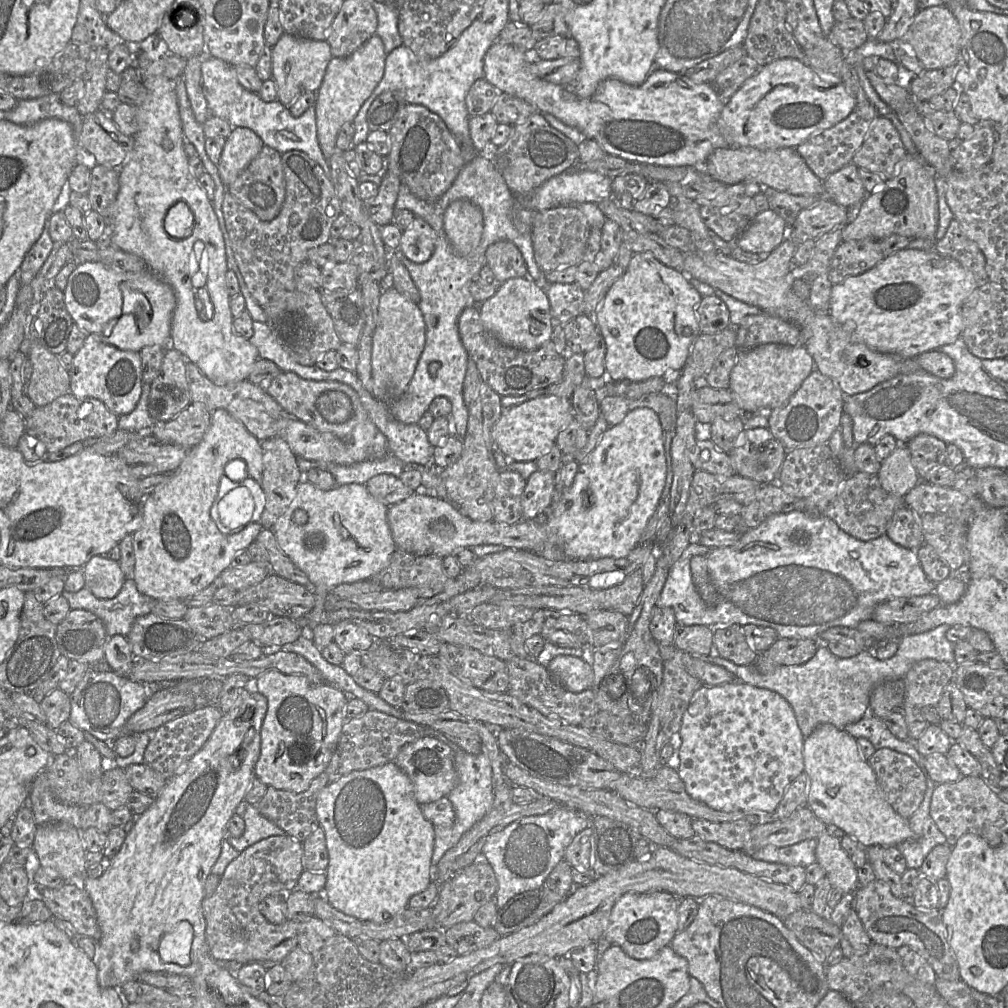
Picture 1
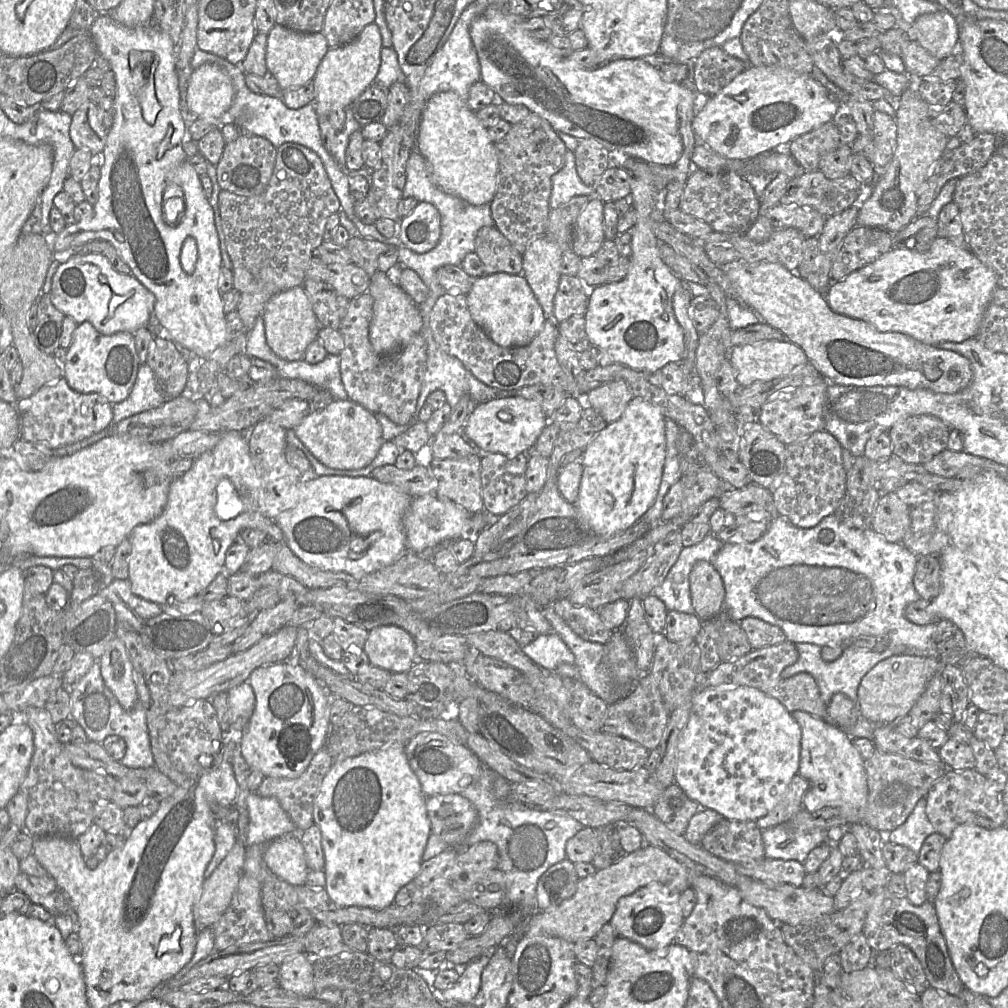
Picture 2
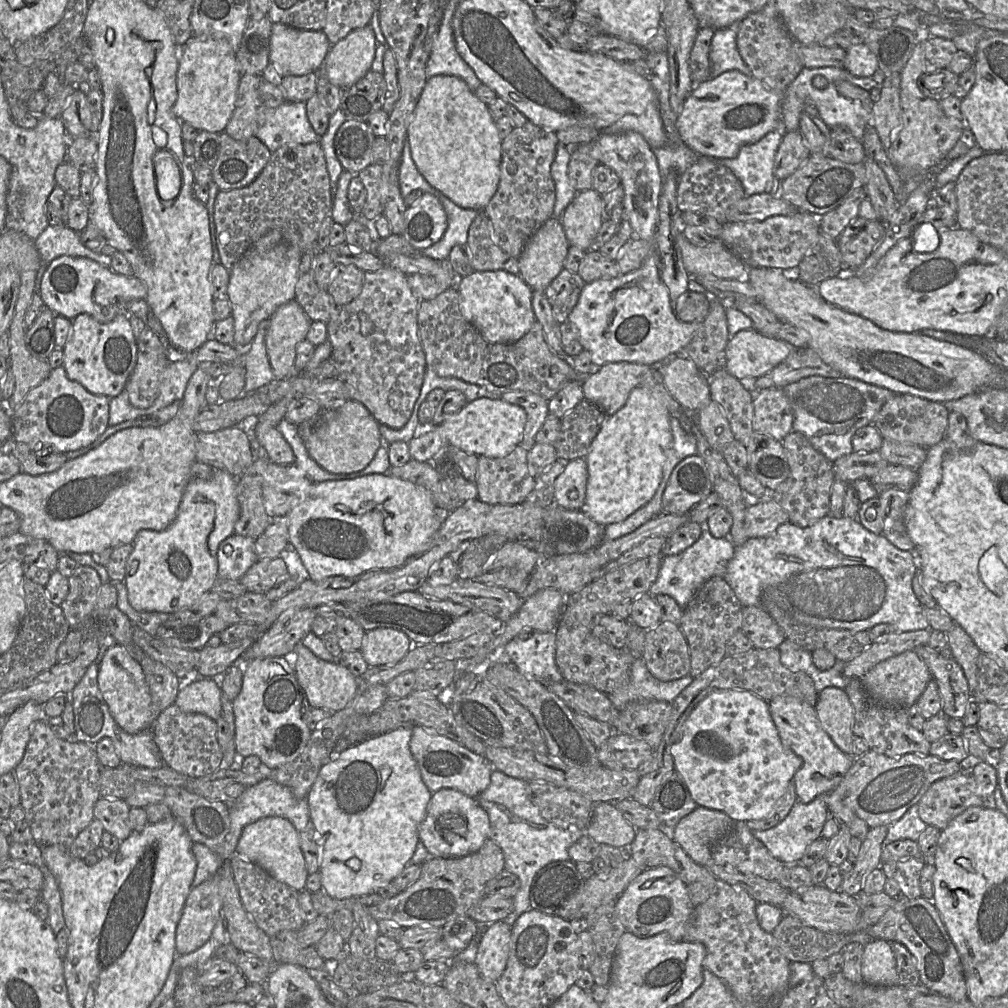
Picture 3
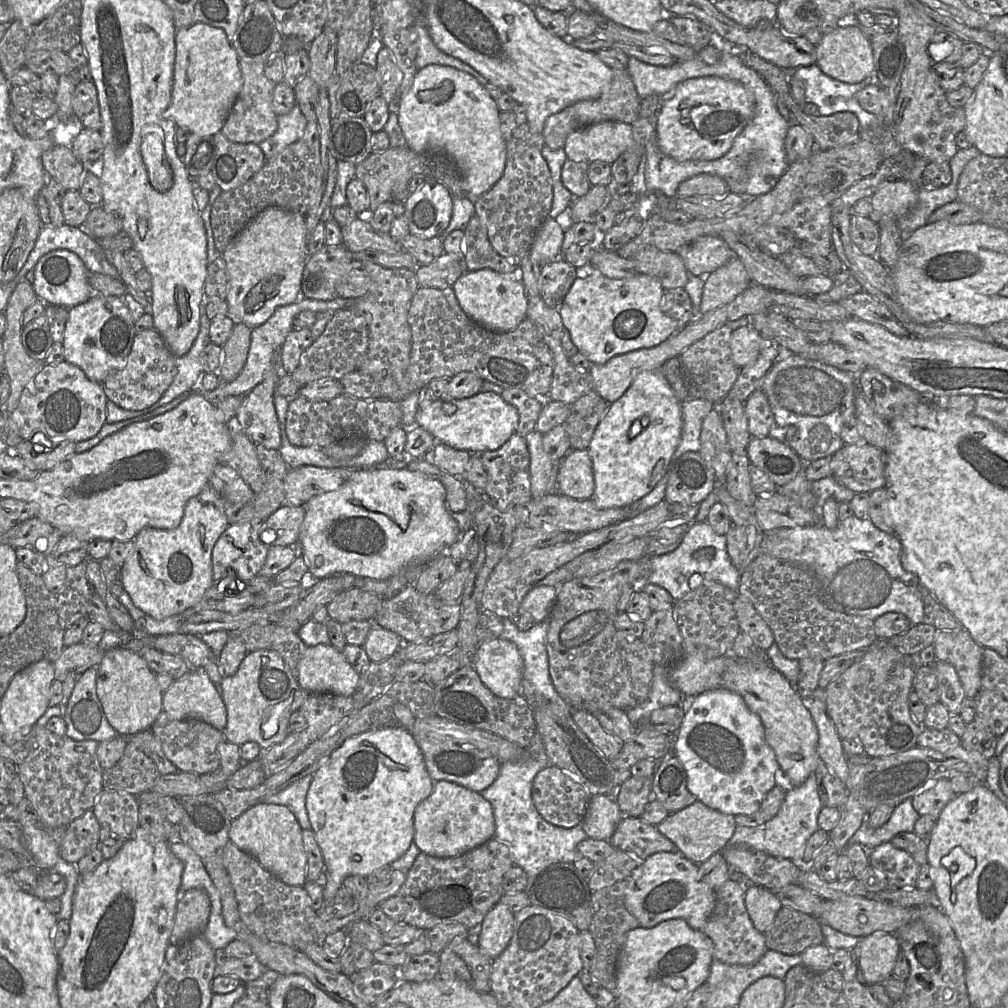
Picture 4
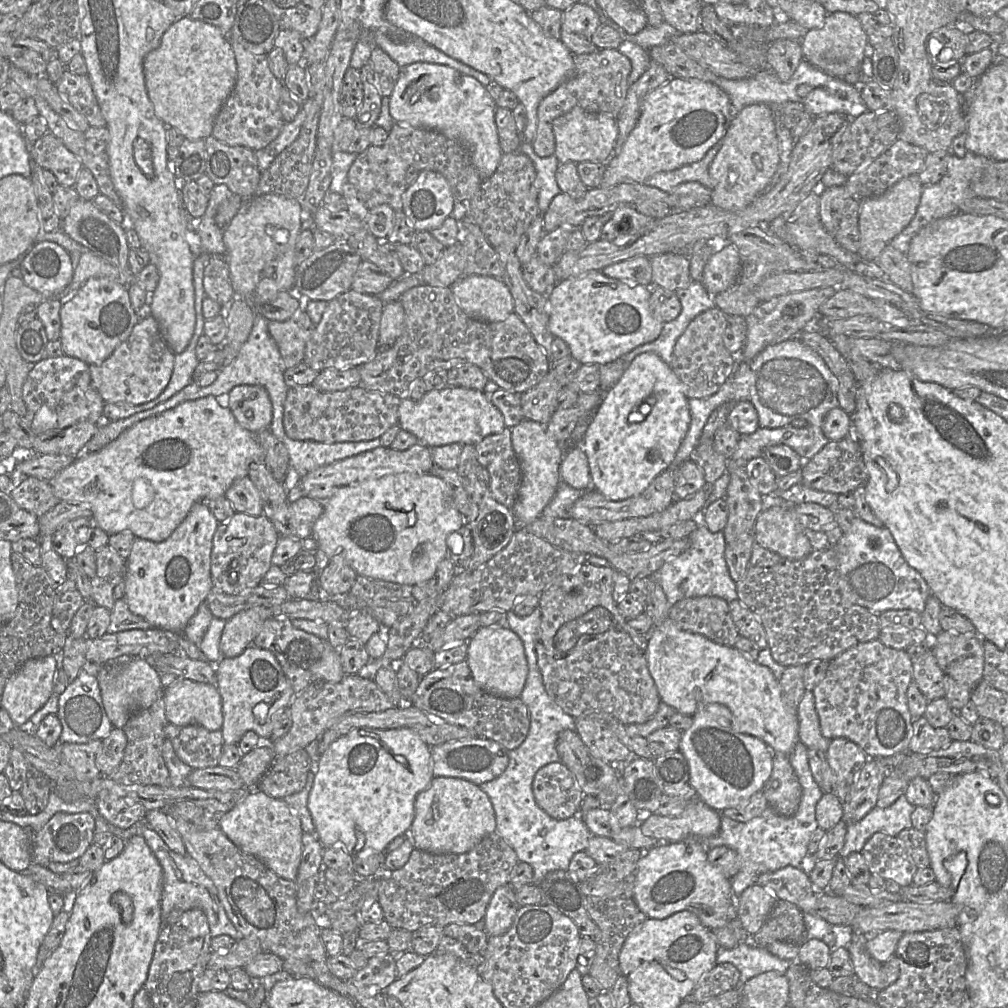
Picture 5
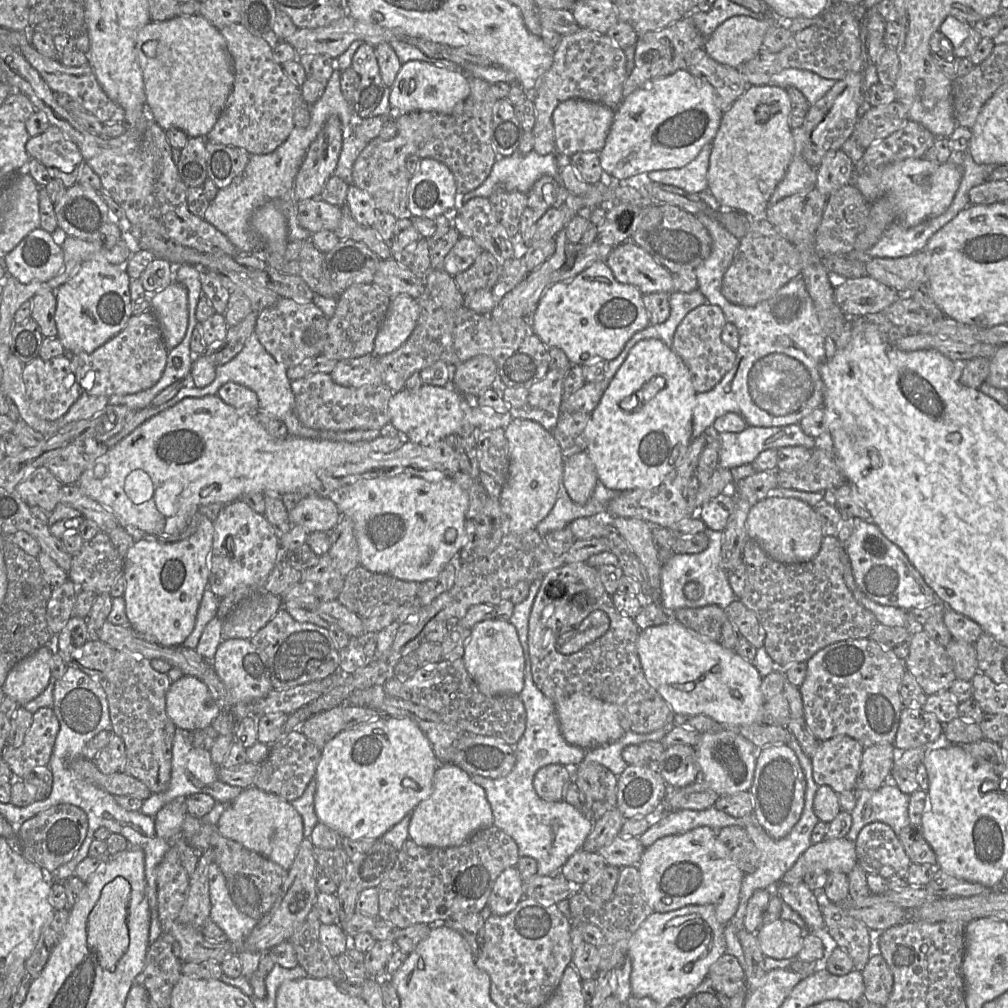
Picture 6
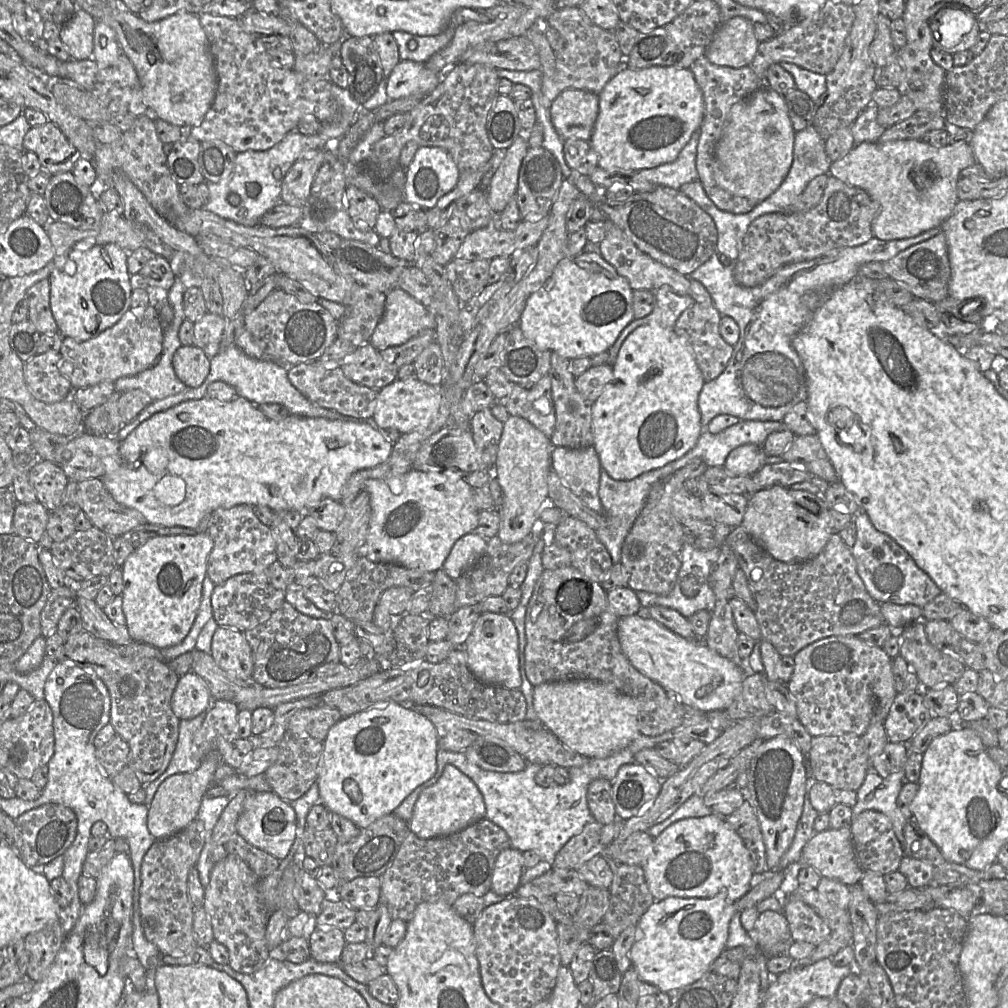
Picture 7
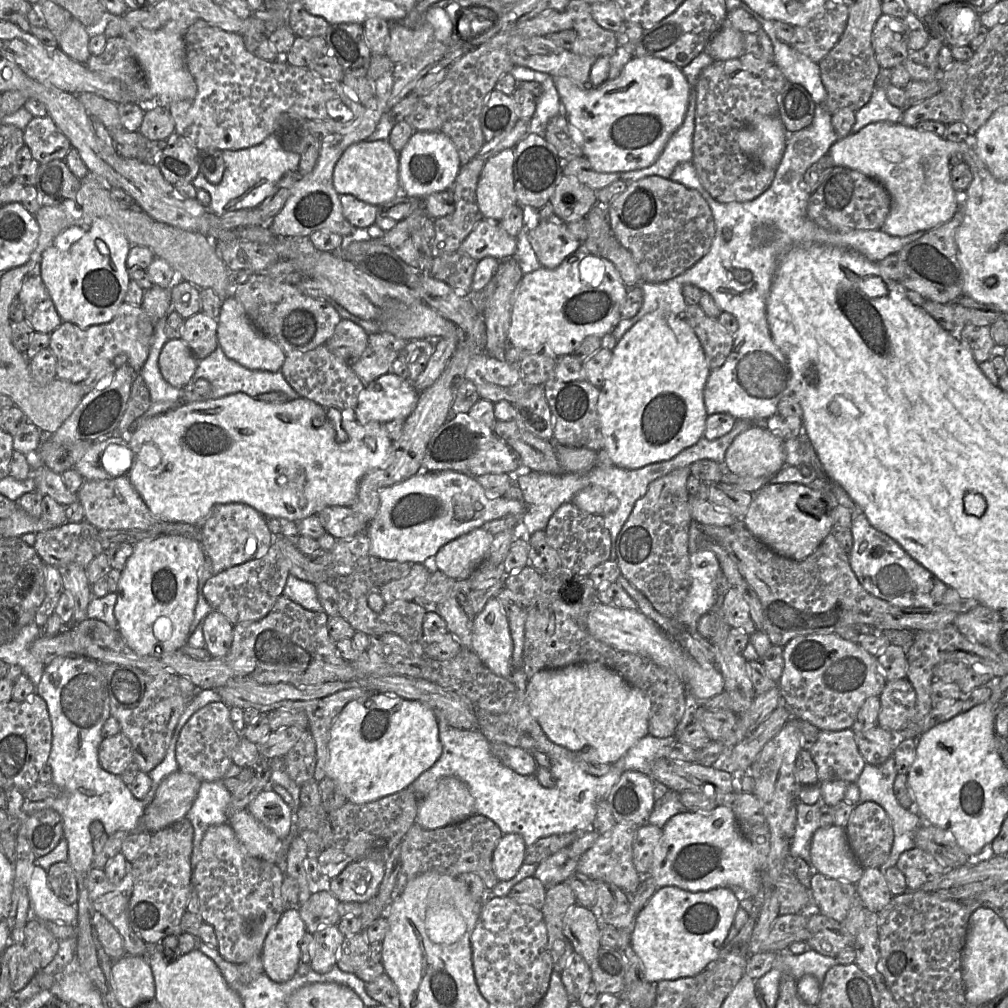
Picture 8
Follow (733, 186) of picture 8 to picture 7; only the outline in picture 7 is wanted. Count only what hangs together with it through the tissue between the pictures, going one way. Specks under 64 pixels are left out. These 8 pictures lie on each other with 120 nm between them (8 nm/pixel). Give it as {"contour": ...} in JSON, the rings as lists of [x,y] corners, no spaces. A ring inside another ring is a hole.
{"contour":[[[705,55],[696,60],[689,69],[703,93],[704,100],[704,116],[698,130],[699,141],[696,154],[696,169],[699,182],[702,184],[707,196],[720,210],[733,214],[748,213],[756,205],[755,202],[733,195],[718,186],[714,177],[714,152],[732,106],[765,86],[765,82],[755,74],[750,66],[742,68],[719,66],[711,63]]]}

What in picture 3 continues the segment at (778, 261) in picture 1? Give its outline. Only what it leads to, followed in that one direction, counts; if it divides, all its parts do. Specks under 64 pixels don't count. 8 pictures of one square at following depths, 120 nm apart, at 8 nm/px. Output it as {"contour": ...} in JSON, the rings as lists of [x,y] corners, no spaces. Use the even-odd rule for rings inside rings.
{"contour":[[[750,268],[747,277],[755,290],[758,301],[774,313],[782,323],[805,330],[810,337],[807,347],[815,350],[825,363],[840,371],[843,377],[854,378],[883,387],[896,394],[911,394],[942,403],[1002,384],[1002,376],[996,366],[976,351],[924,334],[884,330],[869,319],[849,313],[828,303],[819,295],[816,288],[799,280],[798,268]]]}

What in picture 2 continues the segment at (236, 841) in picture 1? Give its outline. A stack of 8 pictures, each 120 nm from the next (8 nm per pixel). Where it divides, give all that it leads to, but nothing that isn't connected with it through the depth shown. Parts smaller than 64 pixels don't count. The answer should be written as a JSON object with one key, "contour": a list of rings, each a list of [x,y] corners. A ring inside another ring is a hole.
{"contour":[[[250,792],[246,798],[248,829],[244,838],[245,852],[253,844],[268,844],[284,835],[298,835],[298,830],[279,802]]]}

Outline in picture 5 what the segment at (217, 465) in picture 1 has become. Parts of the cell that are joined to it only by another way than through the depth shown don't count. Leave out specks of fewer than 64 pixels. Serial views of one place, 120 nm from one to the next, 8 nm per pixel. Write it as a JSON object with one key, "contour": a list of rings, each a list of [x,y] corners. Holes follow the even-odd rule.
{"contour":[[[201,501],[196,502],[174,532],[164,541],[153,542],[135,538],[126,559],[125,598],[129,610],[152,625],[152,628],[182,633],[199,605],[205,601],[212,588],[211,551],[213,536],[219,522]]]}

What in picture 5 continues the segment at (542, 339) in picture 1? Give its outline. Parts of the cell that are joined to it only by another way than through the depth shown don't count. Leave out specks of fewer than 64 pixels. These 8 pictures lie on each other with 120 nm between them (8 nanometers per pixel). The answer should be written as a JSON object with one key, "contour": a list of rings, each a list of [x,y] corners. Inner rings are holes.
{"contour":[[[472,275],[461,277],[451,291],[464,313],[486,322],[502,322],[514,312],[512,294],[502,279]]]}

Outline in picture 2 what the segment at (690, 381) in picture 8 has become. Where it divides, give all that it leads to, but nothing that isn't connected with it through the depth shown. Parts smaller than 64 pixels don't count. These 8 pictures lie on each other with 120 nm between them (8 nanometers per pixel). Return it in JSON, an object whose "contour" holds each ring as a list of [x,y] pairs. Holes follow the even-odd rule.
{"contour":[[[633,397],[622,416],[608,424],[585,449],[582,456],[583,473],[580,489],[574,505],[598,536],[610,538],[629,529],[655,503],[666,457],[665,421],[665,416],[656,405],[641,397]]]}

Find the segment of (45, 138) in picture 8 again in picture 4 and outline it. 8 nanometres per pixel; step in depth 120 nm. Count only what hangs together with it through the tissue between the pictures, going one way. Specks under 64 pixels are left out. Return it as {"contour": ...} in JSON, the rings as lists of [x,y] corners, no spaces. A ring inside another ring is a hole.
{"contour":[[[54,145],[42,154],[42,163],[48,177],[68,190],[79,190],[87,167],[76,158],[70,147]]]}

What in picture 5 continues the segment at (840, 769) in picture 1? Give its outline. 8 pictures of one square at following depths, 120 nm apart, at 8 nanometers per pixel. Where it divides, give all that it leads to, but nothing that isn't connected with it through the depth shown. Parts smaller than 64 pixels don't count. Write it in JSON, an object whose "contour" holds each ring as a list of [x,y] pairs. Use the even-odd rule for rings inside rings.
{"contour":[[[667,618],[661,625],[653,627],[647,636],[647,666],[661,701],[677,712],[693,716],[705,705],[718,703],[731,711],[736,731],[761,739],[772,752],[789,755],[799,741],[797,711],[785,701],[779,681],[768,667],[751,660],[734,647],[720,645],[701,634],[684,631]]]}

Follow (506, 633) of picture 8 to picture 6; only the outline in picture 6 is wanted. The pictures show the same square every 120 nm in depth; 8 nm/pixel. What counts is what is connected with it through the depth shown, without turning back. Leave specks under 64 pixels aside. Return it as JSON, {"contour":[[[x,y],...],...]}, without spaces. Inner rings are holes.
{"contour":[[[493,617],[477,623],[472,629],[463,655],[464,665],[487,696],[519,695],[524,687],[525,658],[515,626]]]}

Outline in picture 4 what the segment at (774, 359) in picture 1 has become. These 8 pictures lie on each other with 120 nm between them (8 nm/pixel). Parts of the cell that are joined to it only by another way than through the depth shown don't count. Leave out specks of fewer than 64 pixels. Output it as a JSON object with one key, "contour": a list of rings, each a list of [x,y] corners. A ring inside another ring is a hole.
{"contour":[[[750,325],[732,331],[730,349],[739,368],[756,359],[761,349],[761,341],[760,334]]]}

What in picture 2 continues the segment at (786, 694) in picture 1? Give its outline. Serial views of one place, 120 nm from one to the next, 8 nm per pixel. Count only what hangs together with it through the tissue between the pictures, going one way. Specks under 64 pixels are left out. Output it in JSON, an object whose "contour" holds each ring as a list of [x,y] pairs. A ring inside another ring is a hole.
{"contour":[[[794,643],[799,653],[798,660],[784,668],[781,673],[783,678],[792,677],[798,673],[809,673],[816,681],[823,702],[828,705],[832,696],[836,693],[843,693],[857,704],[857,693],[859,684],[864,675],[877,663],[888,658],[892,654],[894,646],[888,646],[883,652],[873,650],[862,650],[853,646],[845,647],[842,655],[833,662],[825,662],[821,657],[821,647],[810,643]]]}

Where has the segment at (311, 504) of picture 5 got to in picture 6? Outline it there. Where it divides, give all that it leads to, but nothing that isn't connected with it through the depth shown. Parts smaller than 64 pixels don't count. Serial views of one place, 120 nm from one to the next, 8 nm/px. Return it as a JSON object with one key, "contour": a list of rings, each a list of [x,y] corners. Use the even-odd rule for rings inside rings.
{"contour":[[[307,496],[288,512],[288,517],[291,527],[300,525],[308,533],[330,533],[339,521],[340,512],[334,496]]]}

